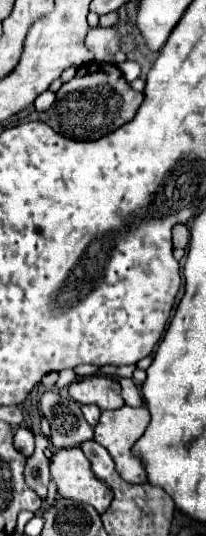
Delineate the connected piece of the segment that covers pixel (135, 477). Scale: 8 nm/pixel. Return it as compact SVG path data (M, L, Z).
M122 406L120 410L106 410L106 412L102 412L100 422L94 428L94 440L98 444L102 444L110 452L110 456L116 462L116 470L122 474L124 480L128 480L132 484L146 484L144 464L138 460L138 456L132 454L132 446L144 434L148 424L150 424L150 412L148 412L146 406L138 406L138 408Z

